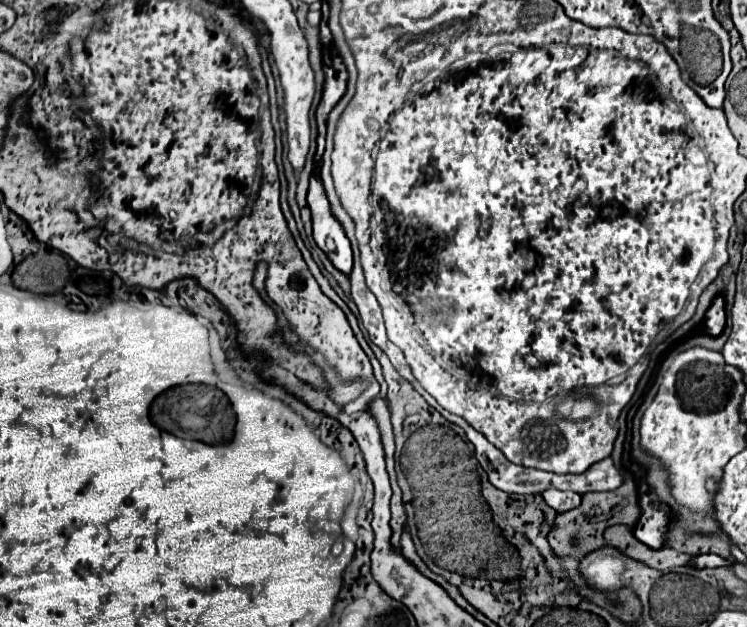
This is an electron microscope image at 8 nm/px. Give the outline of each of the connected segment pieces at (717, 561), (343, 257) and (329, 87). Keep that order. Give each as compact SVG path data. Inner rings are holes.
M701 555L701 557L695 557L691 567L721 567L721 565L731 565L731 561L727 559L721 559L721 557L709 557L709 555Z
M313 171L309 177L309 193L307 203L313 213L313 237L315 243L329 255L333 265L341 269L343 273L351 273L353 255L351 255L351 243L345 237L343 225L333 217L333 211L329 211L329 199L325 197L323 181Z
M323 65L323 73L325 73L323 99L319 101L319 107L317 107L317 127L319 127L319 135L323 135L327 113L331 111L333 103L345 93L345 83L348 81L348 73L346 70L335 71L333 67ZM337 77L339 77L339 79L337 79Z

